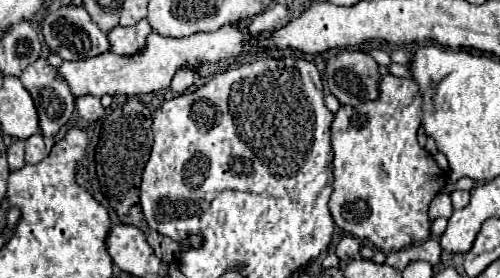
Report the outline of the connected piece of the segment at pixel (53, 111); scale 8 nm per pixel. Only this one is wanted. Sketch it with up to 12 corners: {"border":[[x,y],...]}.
{"border":[[44,57],[22,71],[42,135],[72,119],[74,95]]}

